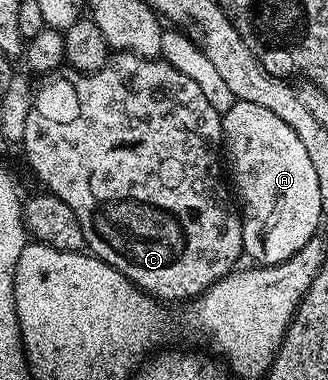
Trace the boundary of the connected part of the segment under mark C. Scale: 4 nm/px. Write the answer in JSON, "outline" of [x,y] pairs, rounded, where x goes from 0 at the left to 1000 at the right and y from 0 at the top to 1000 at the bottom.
{"outline":[[[351,134],[332,150],[332,158],[311,179],[271,195],[253,195],[229,184],[180,184],[155,189],[137,203],[140,211],[125,224],[113,224],[104,247],[104,287],[85,300],[85,324],[73,342],[73,363],[61,374],[64,387],[79,387],[79,421],[91,429],[98,450],[116,461],[116,474],[128,482],[125,492],[152,513],[183,521],[183,532],[207,532],[207,545],[220,550],[220,563],[232,563],[232,576],[244,582],[244,605],[256,605],[256,626],[262,629],[262,653],[302,684],[329,689],[329,700],[341,700],[354,711],[366,711],[366,721],[378,721],[396,737],[399,747],[430,758],[433,766],[454,771],[488,795],[506,789],[567,789],[582,792],[588,784],[610,779],[628,761],[659,745],[674,726],[689,726],[698,716],[716,713],[726,682],[741,682],[738,658],[738,571],[729,550],[720,545],[716,529],[707,524],[704,497],[695,492],[692,466],[683,461],[683,382],[677,376],[677,311],[659,287],[646,279],[646,268],[634,268],[634,258],[622,258],[622,237],[610,237],[610,226],[598,226],[598,216],[585,205],[573,205],[573,195],[561,195],[549,184],[537,184],[537,174],[524,174],[503,153],[457,155],[451,150],[421,147],[402,137]]]}

